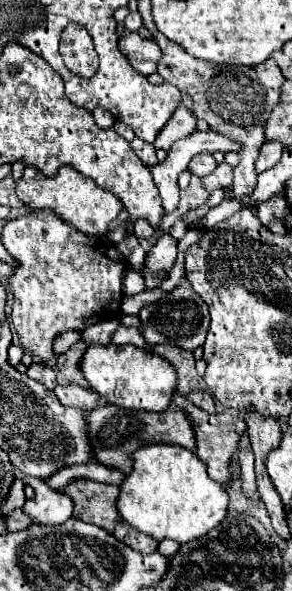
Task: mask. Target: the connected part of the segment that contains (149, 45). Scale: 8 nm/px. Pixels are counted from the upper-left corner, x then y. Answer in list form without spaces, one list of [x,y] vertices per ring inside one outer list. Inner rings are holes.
[[[125,31],[125,35],[119,41],[121,53],[131,59],[131,61],[159,61],[161,59],[161,49],[155,41],[141,37],[139,33]]]

